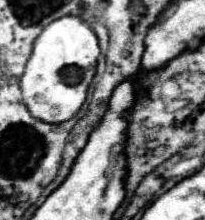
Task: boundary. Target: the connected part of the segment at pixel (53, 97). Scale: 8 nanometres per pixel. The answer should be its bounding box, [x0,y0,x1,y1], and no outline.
[20,16,100,124]

